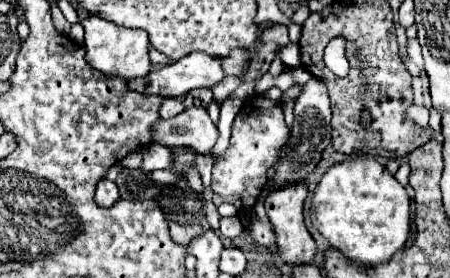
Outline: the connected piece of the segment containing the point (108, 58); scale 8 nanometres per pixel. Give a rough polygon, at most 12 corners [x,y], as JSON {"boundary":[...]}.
{"boundary":[[99,16],[81,22],[91,68],[151,72],[149,34]]}

